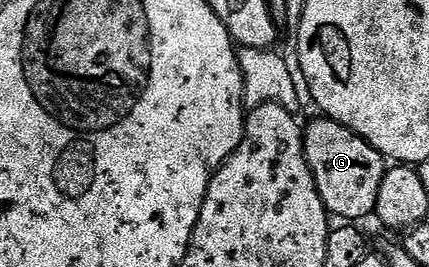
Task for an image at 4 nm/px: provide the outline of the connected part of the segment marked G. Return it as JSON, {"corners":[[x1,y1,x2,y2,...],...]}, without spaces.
{"corners":[[318,116,315,122,307,121,302,139,308,168,316,180,320,200,324,200,326,213,338,220,358,220,354,218,371,217,376,208,376,196,380,196,380,184,388,169,388,159,376,148,372,148,372,144,368,144,368,140,364,140,356,132,352,132,352,128,325,116]]}

